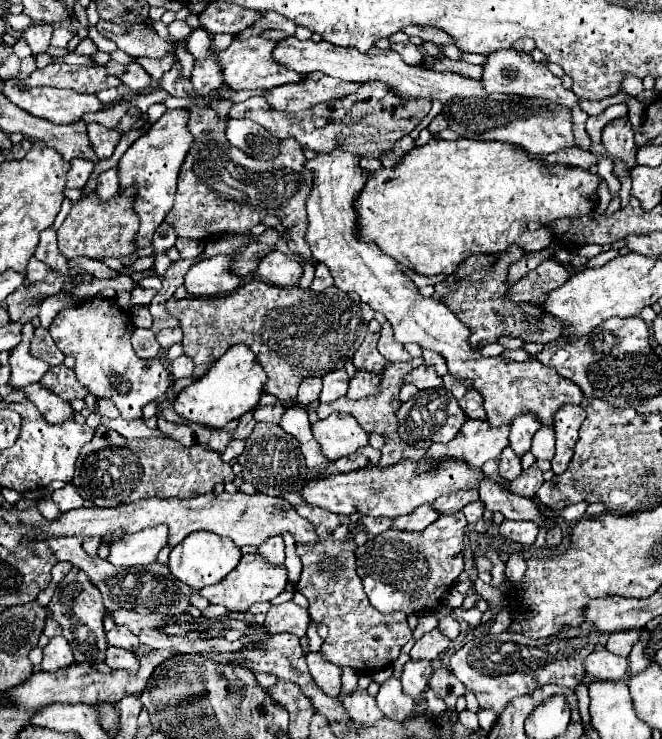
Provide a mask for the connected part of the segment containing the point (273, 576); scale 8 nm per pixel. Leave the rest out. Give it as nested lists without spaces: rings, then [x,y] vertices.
[[[244,554],[240,564],[222,582],[202,588],[200,596],[210,600],[210,604],[222,604],[222,606],[230,608],[232,612],[244,612],[254,602],[272,600],[274,596],[284,592],[286,580],[288,578],[286,578],[286,568],[284,566],[270,566],[270,562],[260,554]]]

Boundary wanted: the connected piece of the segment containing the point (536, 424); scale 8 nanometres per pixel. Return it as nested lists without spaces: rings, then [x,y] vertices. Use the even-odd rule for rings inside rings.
[[[524,412],[512,420],[512,432],[510,432],[510,448],[522,456],[530,450],[534,434],[542,428],[542,420],[536,418],[534,412]]]

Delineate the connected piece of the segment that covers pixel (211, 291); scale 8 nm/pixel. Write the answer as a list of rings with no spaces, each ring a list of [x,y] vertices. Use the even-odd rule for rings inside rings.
[[[212,256],[194,264],[184,276],[184,288],[194,298],[230,294],[240,286],[240,278],[228,270],[230,256]]]

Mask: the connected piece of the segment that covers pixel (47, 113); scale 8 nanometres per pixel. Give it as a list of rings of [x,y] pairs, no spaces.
[[[4,80],[2,94],[32,116],[50,120],[54,124],[74,124],[86,112],[98,112],[104,104],[94,94],[80,94],[74,90],[26,88],[20,82]]]

